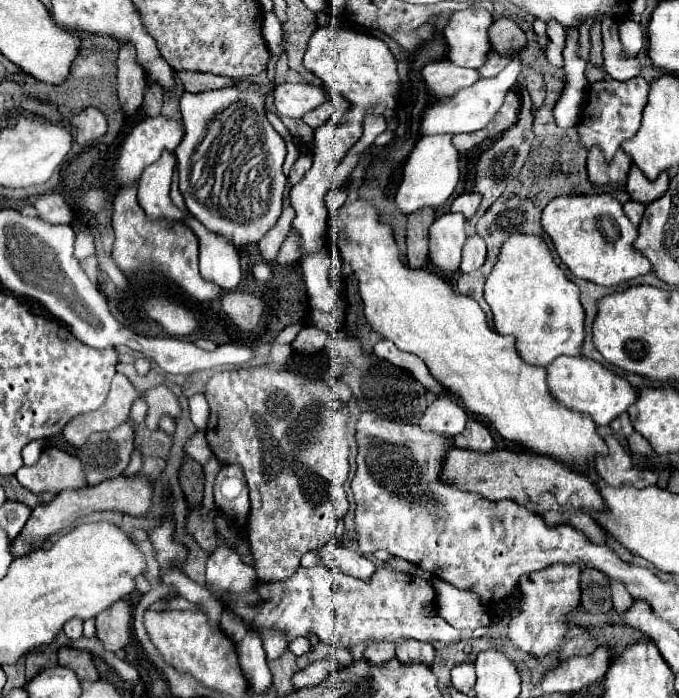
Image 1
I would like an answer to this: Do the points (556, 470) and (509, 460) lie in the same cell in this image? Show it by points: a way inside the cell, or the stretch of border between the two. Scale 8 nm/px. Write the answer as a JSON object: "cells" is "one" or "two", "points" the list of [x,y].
{"cells":"one","points":[[533,470]]}

